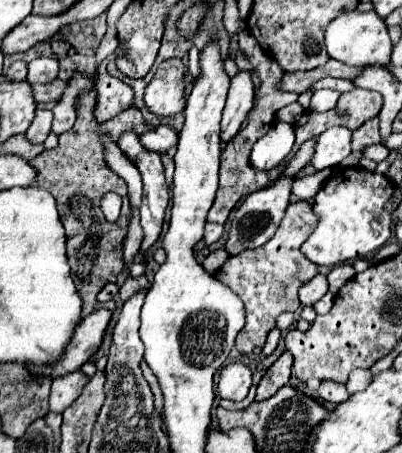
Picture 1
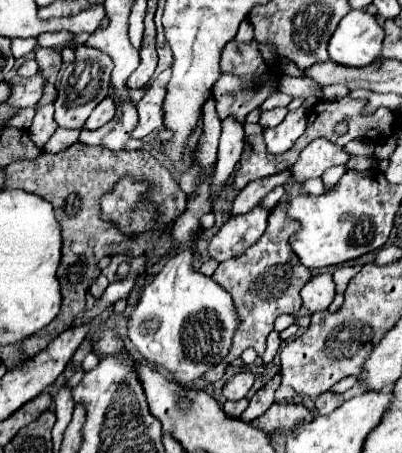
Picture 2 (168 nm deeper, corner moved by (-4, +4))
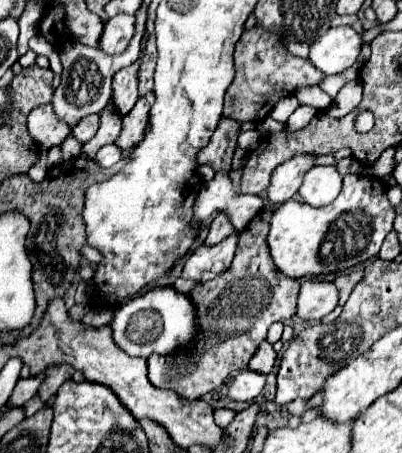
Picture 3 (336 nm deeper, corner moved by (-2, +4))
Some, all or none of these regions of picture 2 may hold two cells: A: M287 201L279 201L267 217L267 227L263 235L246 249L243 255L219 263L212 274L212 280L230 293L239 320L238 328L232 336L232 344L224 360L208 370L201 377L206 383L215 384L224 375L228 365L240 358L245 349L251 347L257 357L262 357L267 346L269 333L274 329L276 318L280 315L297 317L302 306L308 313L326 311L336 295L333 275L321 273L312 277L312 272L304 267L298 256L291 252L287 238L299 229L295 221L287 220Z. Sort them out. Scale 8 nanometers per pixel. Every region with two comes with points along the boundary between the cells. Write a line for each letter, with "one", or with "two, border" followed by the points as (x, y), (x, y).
A: two, border (312, 277), (300, 290), (303, 304)

